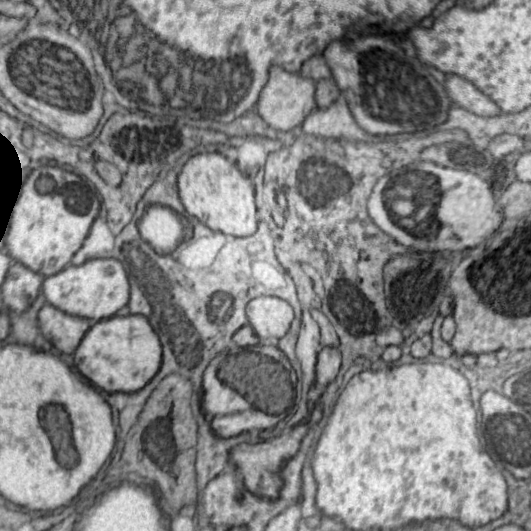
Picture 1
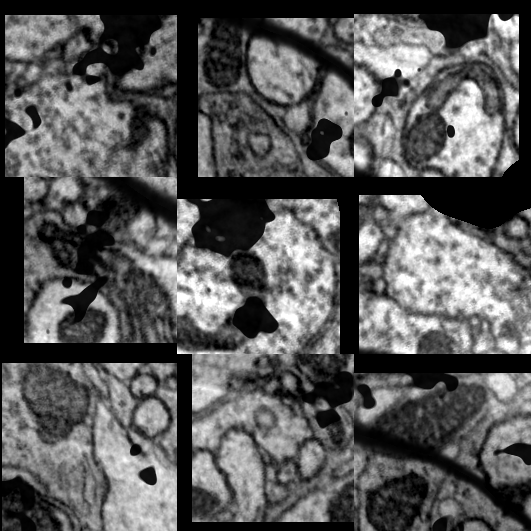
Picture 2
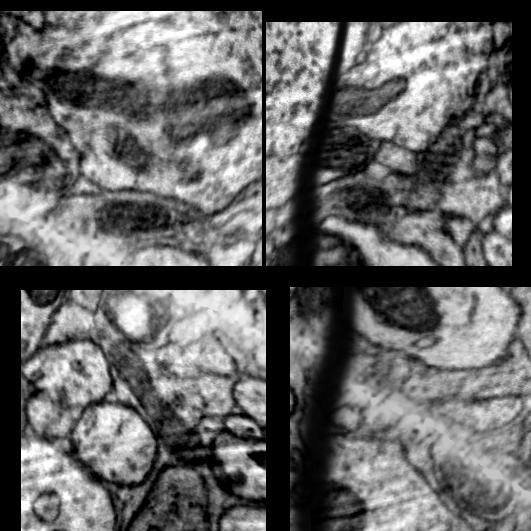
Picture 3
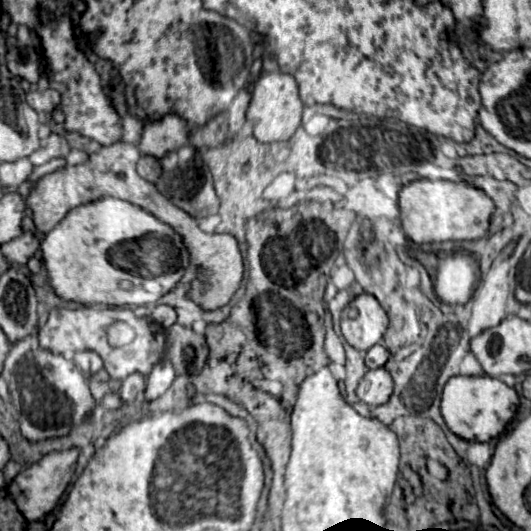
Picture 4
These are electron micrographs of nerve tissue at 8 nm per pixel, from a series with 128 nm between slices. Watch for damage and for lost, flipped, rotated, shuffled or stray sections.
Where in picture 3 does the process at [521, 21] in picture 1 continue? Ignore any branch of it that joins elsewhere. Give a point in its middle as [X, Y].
[428, 62]

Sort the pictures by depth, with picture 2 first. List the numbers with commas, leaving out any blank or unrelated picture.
2, 4, 3, 1

